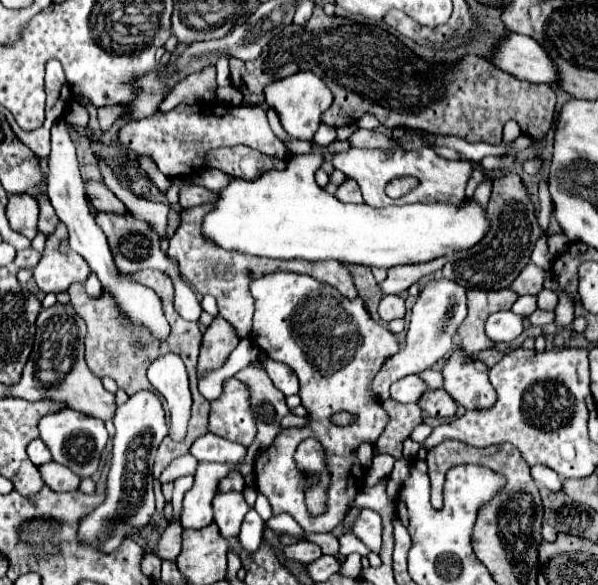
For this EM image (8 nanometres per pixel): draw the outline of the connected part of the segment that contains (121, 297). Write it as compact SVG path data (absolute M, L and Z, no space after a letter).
M60 119L52 125L52 151L50 151L50 163L48 163L48 179L46 179L46 191L50 197L50 203L58 215L58 219L68 227L70 233L70 247L80 253L86 263L90 265L92 273L100 279L102 289L106 293L110 293L116 301L116 309L122 315L122 319L126 321L128 327L142 327L146 329L156 341L164 343L170 337L170 325L166 321L164 309L162 309L162 301L160 297L146 285L134 283L130 279L126 279L120 269L114 265L114 257L110 251L110 245L102 233L102 229L96 225L94 215L88 209L86 203L86 191L84 191L84 183L80 179L80 171L78 171L78 161L76 161L76 149L74 143L70 139L68 127L66 123Z

